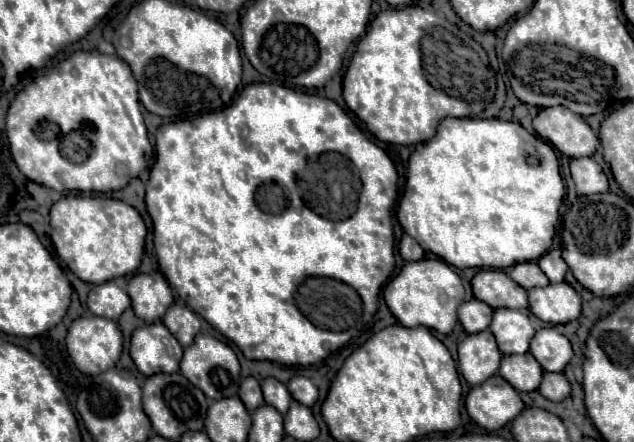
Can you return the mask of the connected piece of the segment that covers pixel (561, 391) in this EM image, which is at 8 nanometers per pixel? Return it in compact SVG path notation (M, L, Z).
M544 372L542 384L540 384L542 396L546 396L552 402L560 402L570 394L570 382L564 374L548 374Z

